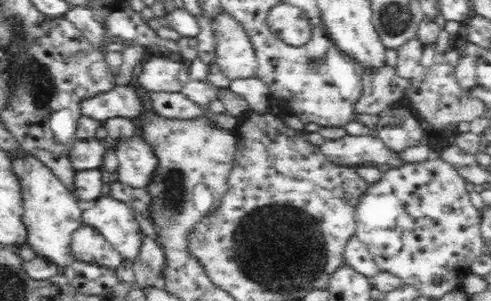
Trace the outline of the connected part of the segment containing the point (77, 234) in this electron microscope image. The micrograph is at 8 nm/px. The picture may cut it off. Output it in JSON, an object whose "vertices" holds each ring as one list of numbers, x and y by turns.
{"vertices":[[82,225,73,232,72,251,78,261,90,262,116,269,123,257,103,238,100,231]]}

